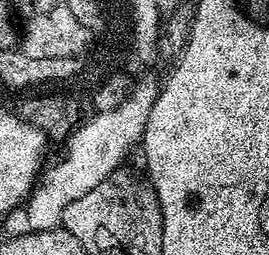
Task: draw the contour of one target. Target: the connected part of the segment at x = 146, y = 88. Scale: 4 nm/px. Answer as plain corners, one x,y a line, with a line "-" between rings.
141,79
138,83
136,80
123,105
115,105
115,109
93,113
89,120
86,118
74,130
64,144
65,156
54,167
46,166
42,170
37,182
33,184
32,191
29,192
29,198
23,204
28,223
26,226
32,232
60,228
63,209
67,209
71,201
76,201
78,197
83,197
83,193
95,189
99,181
107,181
111,173
122,170
124,163
121,162
128,157
129,150
144,140
147,117
151,117
158,90
159,83
153,79

